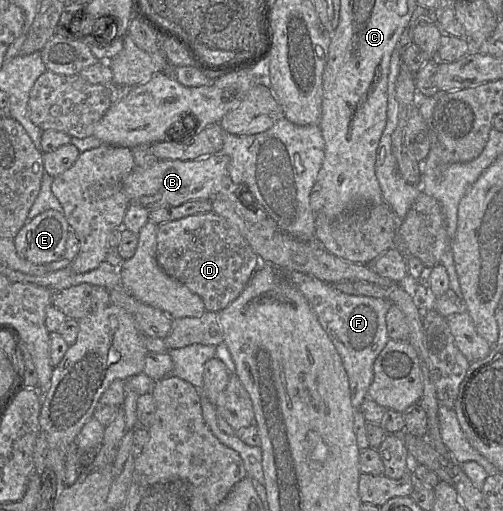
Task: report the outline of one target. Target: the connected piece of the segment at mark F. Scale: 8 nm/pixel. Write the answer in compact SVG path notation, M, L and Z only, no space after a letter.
M301 272L286 273L287 280L298 286L307 299L340 355L348 376L351 403L358 410L367 398L373 381L374 361L390 339L386 328L386 313L392 303L387 299L343 293L332 284Z

